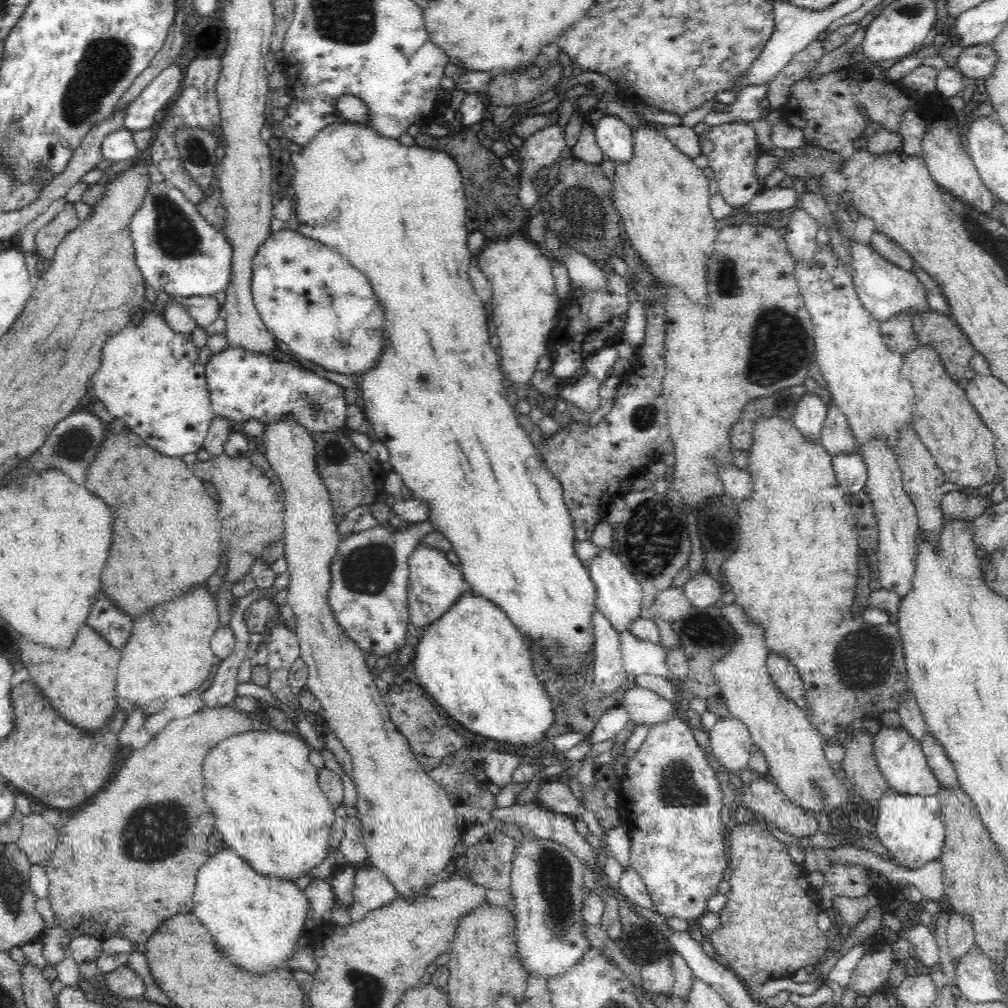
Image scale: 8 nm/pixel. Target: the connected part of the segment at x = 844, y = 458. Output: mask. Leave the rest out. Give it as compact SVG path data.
M858 450L840 452L830 456L838 485L850 495L857 494L865 489L867 482L867 468Z

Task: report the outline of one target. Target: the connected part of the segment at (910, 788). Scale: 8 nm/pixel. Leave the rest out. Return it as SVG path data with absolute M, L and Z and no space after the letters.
M901 726L882 727L873 738L873 753L890 790L902 795L936 796L941 789L934 773L926 762L921 744L910 737L910 733Z

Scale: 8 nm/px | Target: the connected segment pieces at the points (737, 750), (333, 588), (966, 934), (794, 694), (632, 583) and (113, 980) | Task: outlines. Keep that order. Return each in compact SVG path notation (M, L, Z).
M729 716L718 719L709 732L709 747L719 764L724 766L729 776L736 781L739 772L749 765L754 744L746 726Z
M428 521L410 526L404 531L391 529L383 523L374 528L363 530L342 540L330 560L330 588L328 588L328 605L344 635L354 641L356 647L362 649L364 656L372 654L380 658L389 656L406 644L406 633L410 624L408 585L408 559L412 551L419 545L420 538L426 532L435 530Z
M950 914L947 926L947 944L954 965L957 965L964 958L964 955L975 946L970 917Z
M774 653L767 655L766 671L768 671L772 683L776 685L776 689L786 699L790 699L798 708L806 709L806 691L804 691L802 679L800 679L796 667L788 659Z
M600 549L600 552L586 564L593 583L597 586L596 606L610 621L618 633L630 632L632 622L641 617L641 604L643 592L637 578L624 566L618 555L610 549Z
M130 967L116 968L105 975L109 990L120 1000L143 999L146 992L144 979Z

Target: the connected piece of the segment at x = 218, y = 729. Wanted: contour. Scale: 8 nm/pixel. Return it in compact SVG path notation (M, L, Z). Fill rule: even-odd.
M236 697L232 698L229 703L225 705L216 706L202 706L200 710L196 710L190 716L184 718L174 718L158 731L158 734L140 750L132 752L132 756L124 762L124 766L120 766L120 774L116 774L116 780L110 782L110 786L106 790L96 793L95 797L82 806L81 809L65 823L64 827L57 830L58 846L55 856L50 860L50 864L46 866L46 875L49 879L50 898L54 916L61 927L68 933L74 936L80 934L88 934L96 937L99 941L105 941L110 936L121 934L134 943L146 943L154 930L157 929L158 924L169 919L177 914L191 913L193 910L193 895L195 892L195 882L197 881L198 872L200 868L208 862L206 856L208 850L208 838L212 834L214 828L214 816L212 810L206 806L204 800L204 776L202 776L202 762L206 758L206 754L225 738L242 734L245 732L254 731L253 720L250 713L239 710L235 706Z

